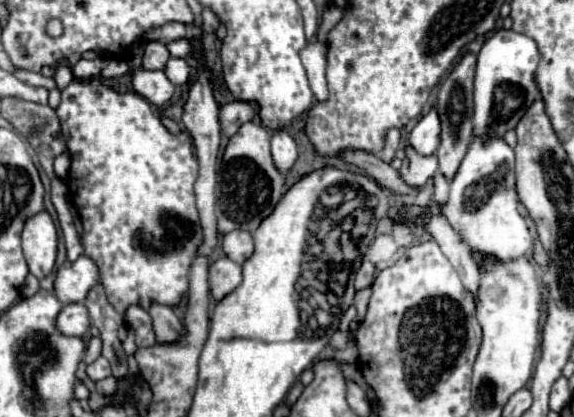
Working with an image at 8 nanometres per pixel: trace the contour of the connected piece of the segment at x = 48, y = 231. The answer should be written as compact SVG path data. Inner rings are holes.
M47 211L33 215L25 223L21 243L29 271L37 279L47 277L53 271L57 257L57 229Z

